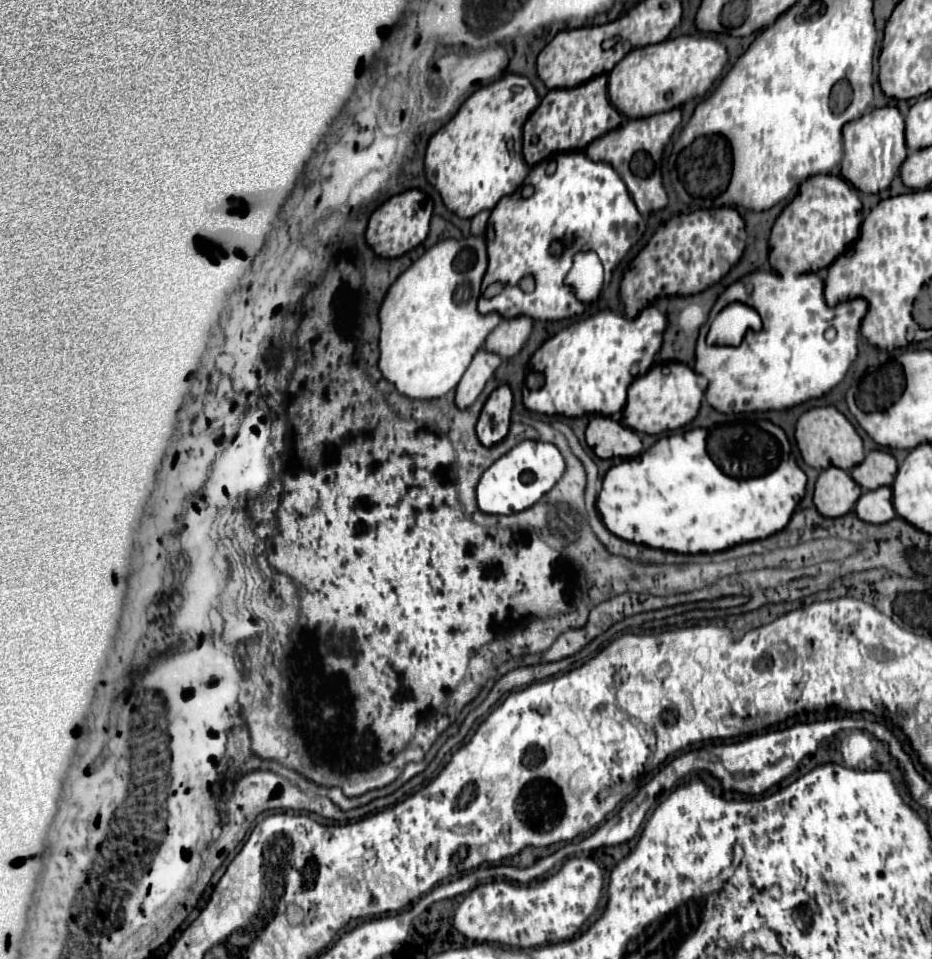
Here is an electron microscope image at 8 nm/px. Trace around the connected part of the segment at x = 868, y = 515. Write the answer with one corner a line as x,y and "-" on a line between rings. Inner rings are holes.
881,486
877,490
863,492
859,502
855,504
855,514
863,522
871,522
871,524
883,524
883,522
893,520
897,516
897,512
893,508
891,488

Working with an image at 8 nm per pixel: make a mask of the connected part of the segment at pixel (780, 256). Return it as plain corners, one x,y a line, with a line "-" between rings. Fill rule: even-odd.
811,176
773,224
769,262
779,274
817,272
837,260
859,238
859,228
861,200
855,188
843,176

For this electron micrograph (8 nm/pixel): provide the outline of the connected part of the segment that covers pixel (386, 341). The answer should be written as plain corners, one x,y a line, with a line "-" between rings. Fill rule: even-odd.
463,238
463,240
443,240
429,248
417,262
413,262
391,286
383,306
379,310
381,336
379,336
379,370
383,376
395,384
395,388
409,398
441,398
453,390
463,372
467,370
475,352
483,346
487,334
501,322
499,314
479,314
477,300
481,290
481,280
487,270
487,248
485,238

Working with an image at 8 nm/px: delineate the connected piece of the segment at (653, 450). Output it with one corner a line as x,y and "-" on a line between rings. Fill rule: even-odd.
747,420
747,422
737,422
737,424
721,424
721,426
715,426
711,430
707,430
707,428
695,428
695,430
683,432
683,434
673,434
673,436
667,436
667,438
657,440
647,452
639,454
637,458
623,460
621,464
613,466
605,474
605,478
603,478
603,490
601,490
599,500
597,500
597,510
601,512
601,518
603,518
603,524
607,526
607,530
613,532
615,536
627,540
627,542
645,544
645,546
651,546
651,548
671,550
671,552
679,552
679,554
719,552
719,550
727,550
727,548
733,548
737,544
743,544
743,542
767,538
767,536
783,530
787,526
791,514
795,512
797,504
805,496
805,484
807,484
807,476
797,466
795,458
791,456
791,448
789,448
789,440
787,440
785,432
777,424
773,424
769,420
753,420
753,422

